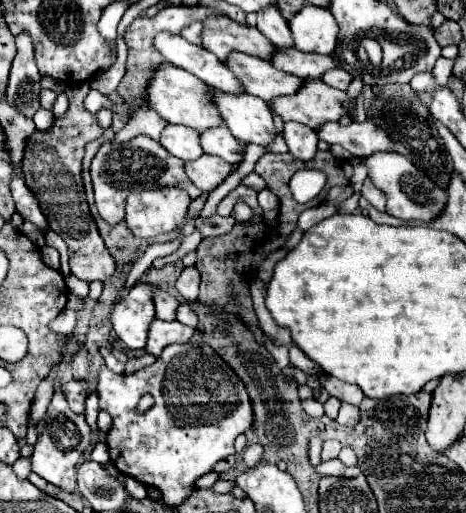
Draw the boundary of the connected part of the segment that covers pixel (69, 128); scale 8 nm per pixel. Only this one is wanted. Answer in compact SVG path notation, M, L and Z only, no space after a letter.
M77 84L67 88L67 96L69 96L67 114L55 120L51 132L39 132L39 130L33 132L23 156L23 172L25 172L25 182L31 188L31 192L37 196L49 226L57 230L69 246L71 272L81 280L103 282L115 272L115 260L107 252L97 232L97 226L89 214L83 182L81 182L83 146L103 134L97 116L83 108L83 98L87 96L87 92L89 92L89 84Z

